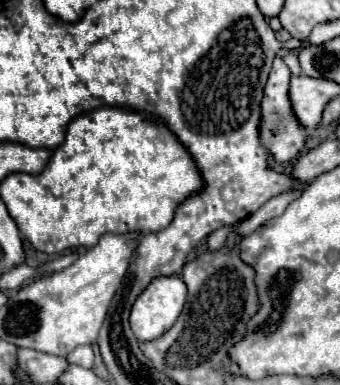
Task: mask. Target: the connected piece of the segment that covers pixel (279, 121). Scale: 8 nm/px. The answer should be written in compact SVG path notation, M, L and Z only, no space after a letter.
M276 57L274 59L274 65L272 65L272 71L270 71L270 77L268 77L268 83L264 87L264 97L262 97L262 115L260 115L260 143L264 145L264 149L274 157L276 163L288 163L292 159L298 157L300 149L304 147L306 139L308 139L308 133L306 129L300 125L298 117L294 115L292 111L292 103L290 103L290 97L288 97L288 87L290 87L290 69L286 67L286 63Z

